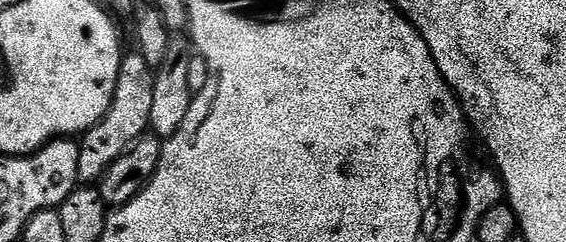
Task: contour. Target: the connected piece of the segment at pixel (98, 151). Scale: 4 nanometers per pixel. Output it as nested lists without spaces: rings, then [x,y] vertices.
[[[134,50],[123,55],[120,62],[120,74],[116,78],[116,90],[112,94],[112,102],[104,114],[104,118],[96,126],[82,133],[78,149],[80,150],[80,166],[78,179],[82,182],[101,181],[102,175],[122,154],[142,136],[147,135],[152,114],[152,90],[156,70],[142,55]]]

